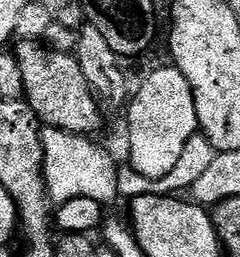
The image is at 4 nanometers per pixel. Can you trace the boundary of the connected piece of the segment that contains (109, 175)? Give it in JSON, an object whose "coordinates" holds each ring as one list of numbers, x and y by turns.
{"coordinates":[[45,127,40,134,44,151,44,181,48,184,49,197,57,205,74,198,92,198,100,205,109,206,120,192,120,172,116,160,104,148,95,144,95,139,78,132,63,132]]}

